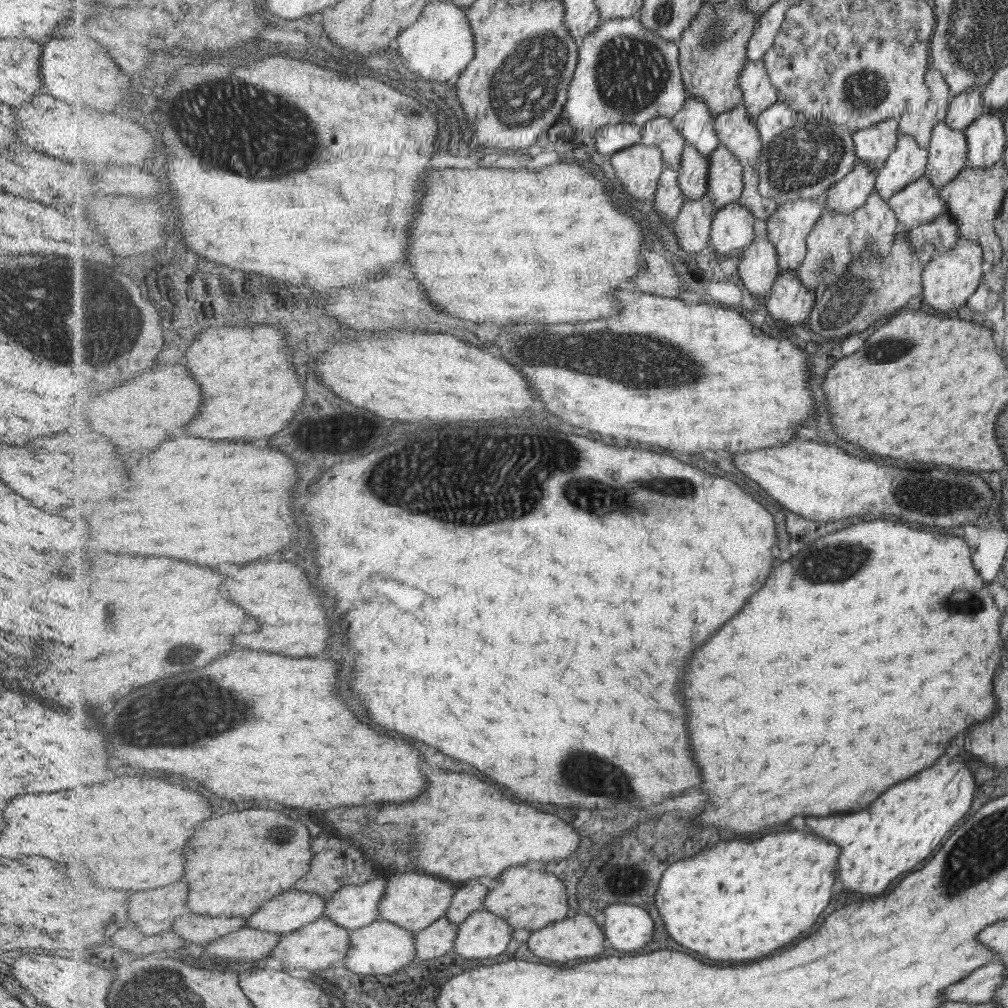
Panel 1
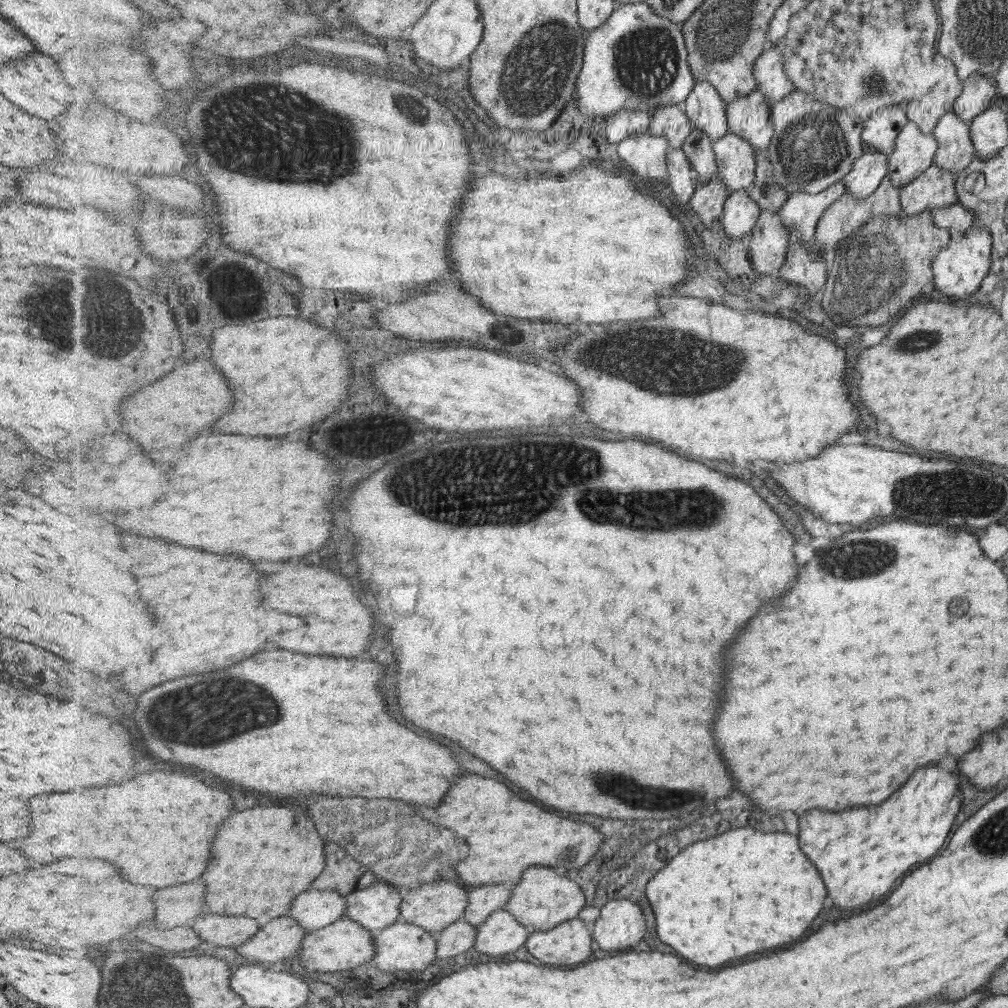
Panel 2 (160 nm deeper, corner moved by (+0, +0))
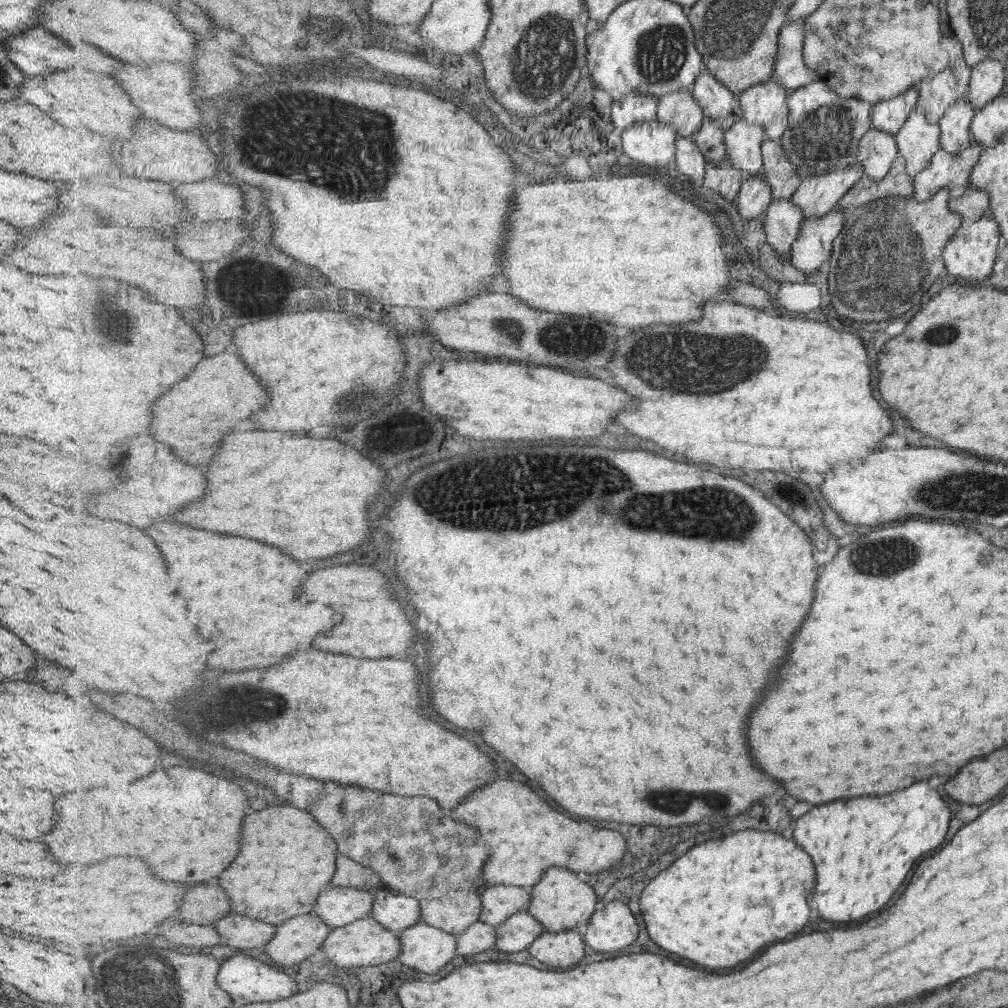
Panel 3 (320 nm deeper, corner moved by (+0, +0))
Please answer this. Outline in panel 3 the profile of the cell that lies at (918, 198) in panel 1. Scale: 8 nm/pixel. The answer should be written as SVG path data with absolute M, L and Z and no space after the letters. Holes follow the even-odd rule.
M971 140L969 148L950 153L938 148L927 167L914 177L913 198L927 201L939 189L947 189L951 199L960 197L968 188L969 173L980 158L983 148Z

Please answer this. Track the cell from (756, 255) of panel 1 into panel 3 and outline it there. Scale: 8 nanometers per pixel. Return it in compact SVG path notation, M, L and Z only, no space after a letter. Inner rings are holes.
M792 198L773 200L762 222L766 242L777 254L787 254L783 258L791 258L793 243L800 235L805 220L803 209Z

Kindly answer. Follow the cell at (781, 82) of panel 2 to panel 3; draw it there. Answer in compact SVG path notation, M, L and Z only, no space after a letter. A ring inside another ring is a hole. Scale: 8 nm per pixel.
M806 19L787 23L780 32L780 49L773 78L789 92L808 86L817 80L817 72L811 70L805 60Z

